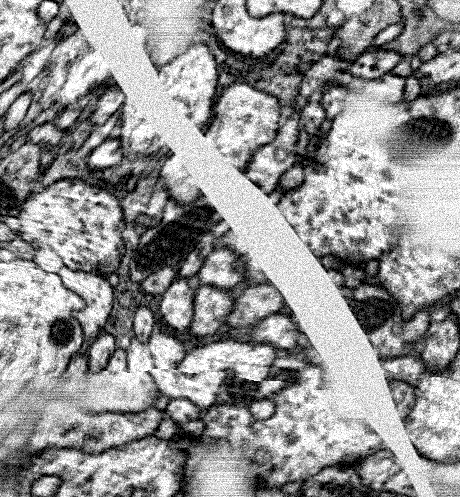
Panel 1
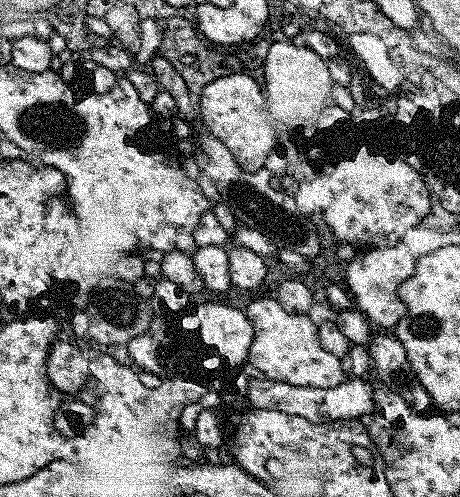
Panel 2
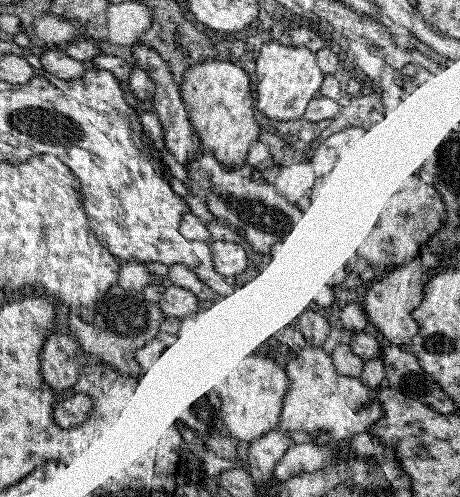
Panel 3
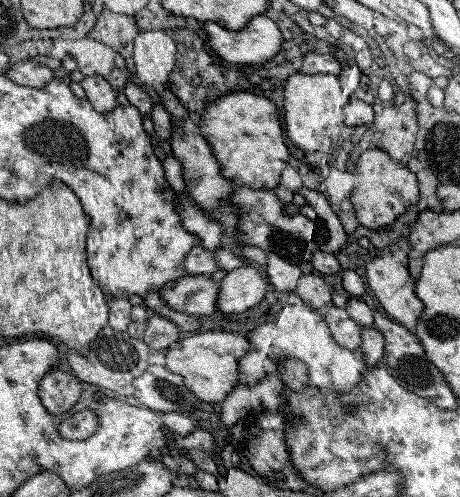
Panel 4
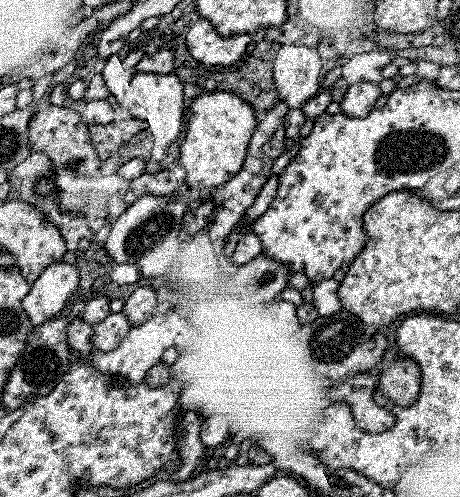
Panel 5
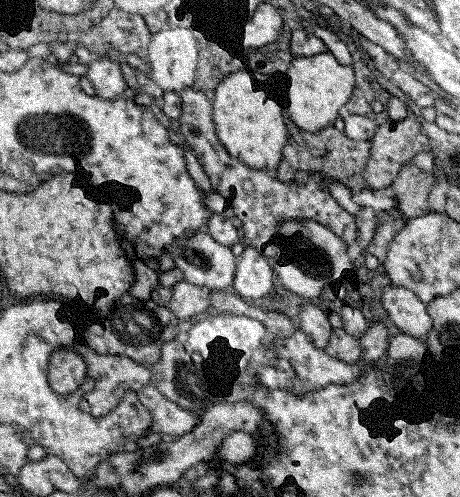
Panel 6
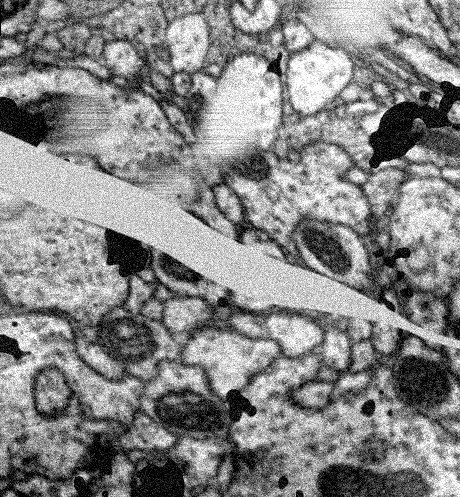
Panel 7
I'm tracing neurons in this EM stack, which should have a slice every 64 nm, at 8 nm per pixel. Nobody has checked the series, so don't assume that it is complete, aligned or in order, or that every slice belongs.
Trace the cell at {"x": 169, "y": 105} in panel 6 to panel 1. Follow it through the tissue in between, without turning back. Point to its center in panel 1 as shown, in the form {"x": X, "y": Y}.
{"x": 312, "y": 115}

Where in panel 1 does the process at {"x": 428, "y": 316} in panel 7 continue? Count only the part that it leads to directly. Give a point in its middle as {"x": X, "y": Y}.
{"x": 96, "y": 294}

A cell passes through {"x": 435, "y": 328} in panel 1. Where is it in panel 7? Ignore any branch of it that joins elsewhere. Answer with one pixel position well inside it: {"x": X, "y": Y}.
{"x": 52, "y": 394}

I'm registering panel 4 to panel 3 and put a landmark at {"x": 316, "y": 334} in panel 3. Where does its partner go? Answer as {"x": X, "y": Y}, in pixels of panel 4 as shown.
{"x": 313, "y": 295}

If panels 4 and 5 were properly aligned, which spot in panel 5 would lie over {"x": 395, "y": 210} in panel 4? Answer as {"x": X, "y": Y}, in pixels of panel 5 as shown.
{"x": 50, "y": 209}

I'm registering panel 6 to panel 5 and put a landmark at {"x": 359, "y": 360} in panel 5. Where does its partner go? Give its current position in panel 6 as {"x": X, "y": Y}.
{"x": 107, "y": 344}

